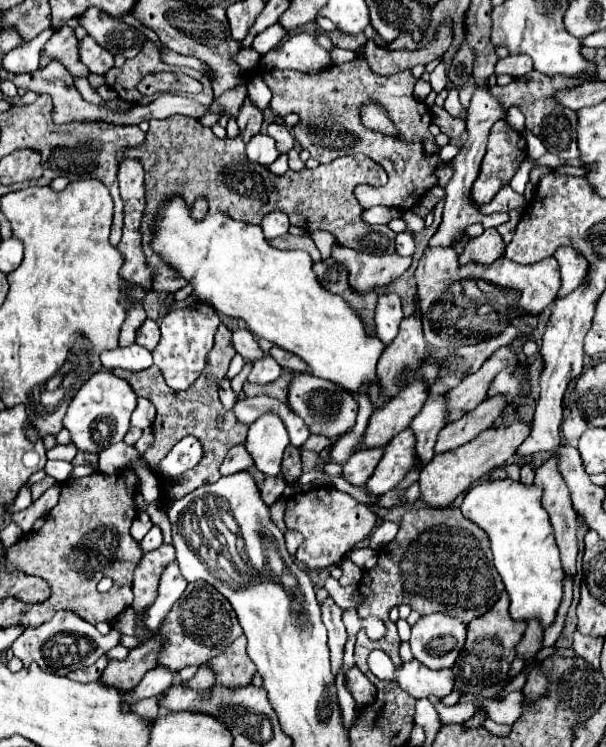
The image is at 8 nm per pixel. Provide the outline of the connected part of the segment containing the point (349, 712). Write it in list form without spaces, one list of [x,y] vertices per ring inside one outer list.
[[[342,667],[336,676],[335,684],[337,688],[338,703],[343,718],[343,724],[347,731],[350,731],[352,721],[356,717],[358,709],[354,698],[345,686]]]

